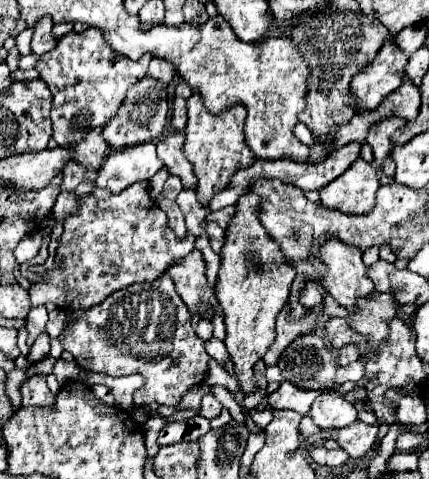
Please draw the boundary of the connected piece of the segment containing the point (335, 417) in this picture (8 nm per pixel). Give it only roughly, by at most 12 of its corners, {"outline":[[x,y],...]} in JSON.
{"outline":[[338,393],[314,399],[310,417],[322,429],[346,427],[356,409]]}

